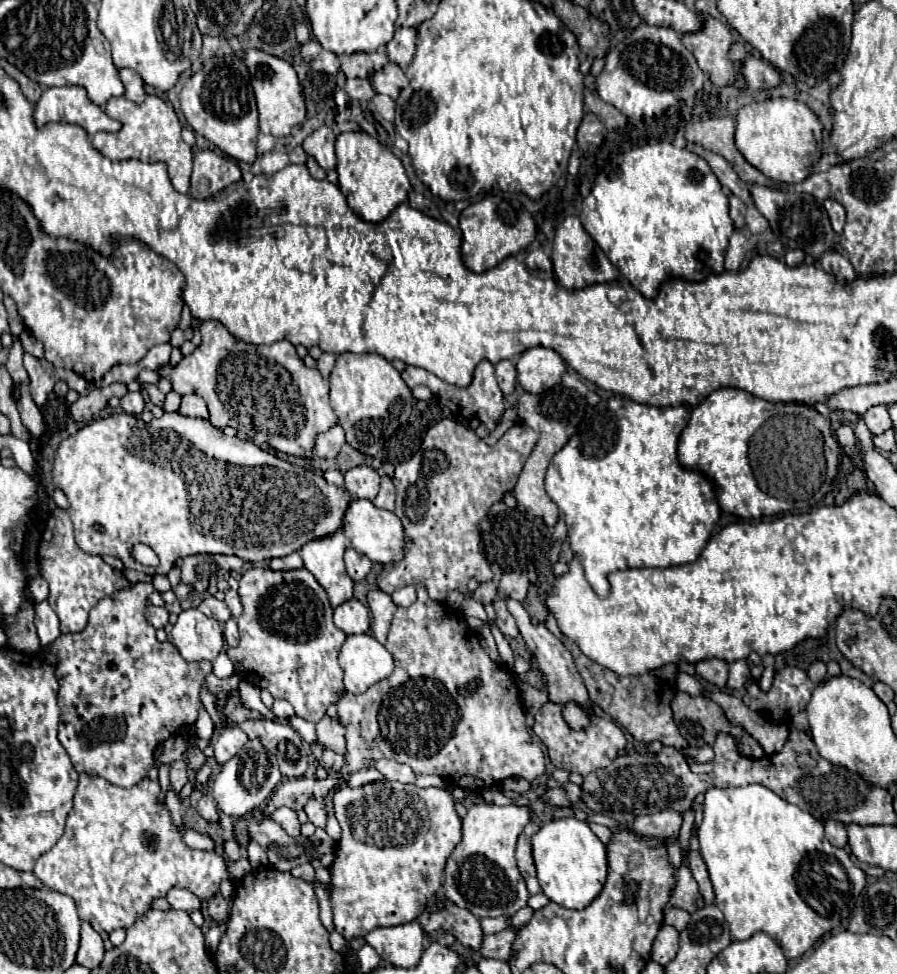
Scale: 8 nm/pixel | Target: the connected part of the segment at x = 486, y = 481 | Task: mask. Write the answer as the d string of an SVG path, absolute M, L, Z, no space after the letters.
M443 419L433 425L423 437L421 449L407 461L395 467L395 489L397 489L397 507L395 515L403 521L405 537L411 545L407 545L405 557L395 563L387 563L383 571L377 575L377 585L385 593L395 593L407 585L425 585L429 597L443 603L449 591L467 593L467 583L475 577L479 583L491 579L491 569L485 557L479 553L479 527L477 523L487 515L493 503L497 503L503 493L509 493L515 485L519 471L523 469L525 459L533 451L537 443L537 433L529 425L517 423L511 427L493 447L483 443L475 433L451 419Z

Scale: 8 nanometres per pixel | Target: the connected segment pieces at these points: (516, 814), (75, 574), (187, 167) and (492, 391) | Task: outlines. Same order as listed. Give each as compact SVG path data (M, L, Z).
M475 803L463 817L463 837L461 843L455 847L451 857L447 859L445 865L445 879L443 879L443 889L445 897L453 901L457 907L469 909L477 919L483 917L513 917L519 909L527 905L529 891L525 887L525 881L517 869L515 863L515 841L523 827L531 819L531 809L529 807L517 807L517 805L493 805L493 803Z
M55 509L49 517L49 525L45 529L45 541L39 545L39 569L45 581L49 583L49 605L57 613L61 621L63 633L81 633L87 625L89 611L103 599L113 595L113 591L129 589L131 583L115 573L111 565L107 565L101 557L87 555L79 549L73 537L73 523L65 509Z
M147 95L143 103L133 103L125 97L111 97L107 101L105 113L111 119L123 123L121 131L117 133L97 133L93 135L93 147L103 153L107 159L121 161L121 159L139 159L139 161L165 161L169 167L169 177L173 187L179 193L189 193L189 179L191 179L191 163L193 151L181 139L181 123L171 107L169 101Z
M481 361L481 363L477 365L473 383L471 383L469 387L465 387L465 389L455 387L455 385L449 385L449 383L445 383L443 379L439 379L439 377L435 377L433 373L425 371L425 369L419 369L419 367L407 367L407 369L401 373L401 377L403 377L403 381L405 381L409 387L415 387L415 385L425 385L425 387L429 387L431 393L433 393L441 403L445 403L445 405L451 409L453 415L459 415L459 417L465 417L465 419L479 419L479 421L487 427L489 433L497 427L497 423L499 423L499 419L501 419L501 415L503 415L503 411L505 411L505 407L503 407L503 393L501 393L499 385L497 385L497 379L495 379L495 367L493 367L489 361Z

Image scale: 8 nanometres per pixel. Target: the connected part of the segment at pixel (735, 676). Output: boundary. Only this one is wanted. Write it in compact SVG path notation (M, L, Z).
M735 661L729 665L729 679L727 679L727 687L729 689L741 689L747 681L749 675L749 665L747 661Z

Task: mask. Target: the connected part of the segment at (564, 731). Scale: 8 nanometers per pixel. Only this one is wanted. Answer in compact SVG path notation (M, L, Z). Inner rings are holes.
M545 703L537 715L535 715L535 725L533 725L533 731L535 735L545 743L547 747L547 755L551 759L551 763L557 767L557 769L565 769L569 773L579 773L579 775L589 775L597 769L603 769L607 767L617 755L619 751L625 749L625 735L623 731L609 719L603 719L599 715L591 715L591 725L589 729L585 731L571 731L563 717L561 717L561 711L563 707L561 705L555 705L555 703Z

